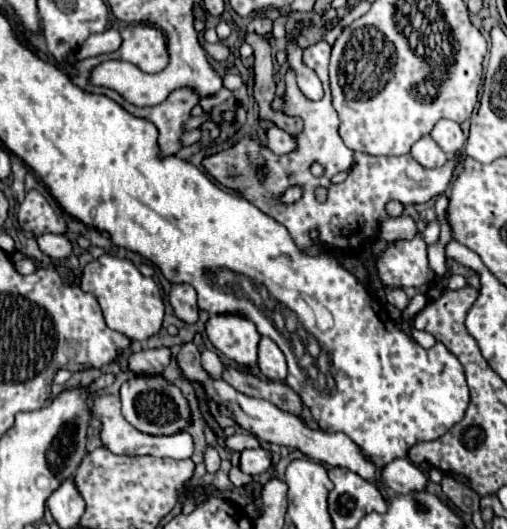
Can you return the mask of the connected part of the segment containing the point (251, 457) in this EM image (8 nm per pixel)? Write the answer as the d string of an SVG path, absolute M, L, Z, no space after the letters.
M254 448L254 450L242 450L240 452L240 470L244 474L256 476L266 472L272 466L272 456L268 450Z

